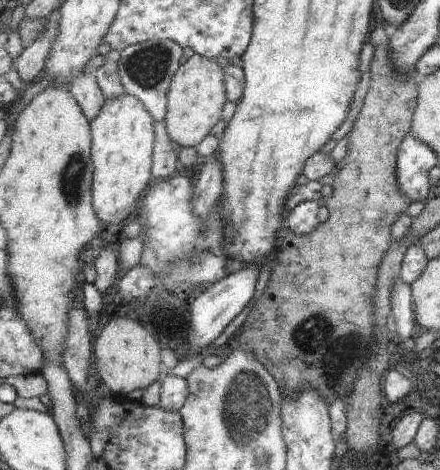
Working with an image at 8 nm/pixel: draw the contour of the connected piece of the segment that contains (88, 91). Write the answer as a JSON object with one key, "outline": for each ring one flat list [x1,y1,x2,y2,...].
{"outline":[[95,72,82,73,78,81,72,81,70,88,74,92,74,97,77,97,78,103,82,105,82,109,85,109,90,121,96,122,100,113,104,111,107,97,102,85,98,83]]}

